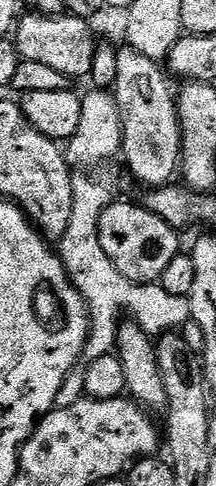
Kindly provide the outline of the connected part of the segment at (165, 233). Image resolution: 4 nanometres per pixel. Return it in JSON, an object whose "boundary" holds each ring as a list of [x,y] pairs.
{"boundary":[[[114,201],[107,205],[107,209],[103,209],[103,217],[99,217],[99,241],[102,242],[103,249],[107,257],[111,257],[111,265],[115,265],[115,269],[119,269],[119,273],[123,273],[123,277],[132,283],[153,285],[160,280],[163,269],[167,269],[167,265],[171,265],[171,261],[182,254],[181,239],[177,235],[180,235],[178,228],[167,225],[163,217],[155,217],[155,213],[148,211],[140,202]]]}

